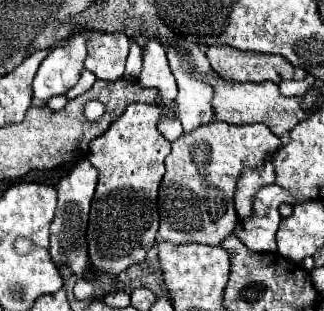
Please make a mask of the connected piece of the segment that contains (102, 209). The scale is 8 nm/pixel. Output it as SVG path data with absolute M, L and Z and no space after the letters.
M129 104L127 110L109 126L109 130L103 132L103 136L97 136L89 148L89 162L99 170L99 184L91 202L87 228L89 260L91 268L97 274L117 276L129 266L143 262L145 254L155 246L159 228L157 190L161 184L161 176L165 174L165 156L171 152L171 142L167 142L157 132L157 120L161 114L161 108L155 108L151 104Z

